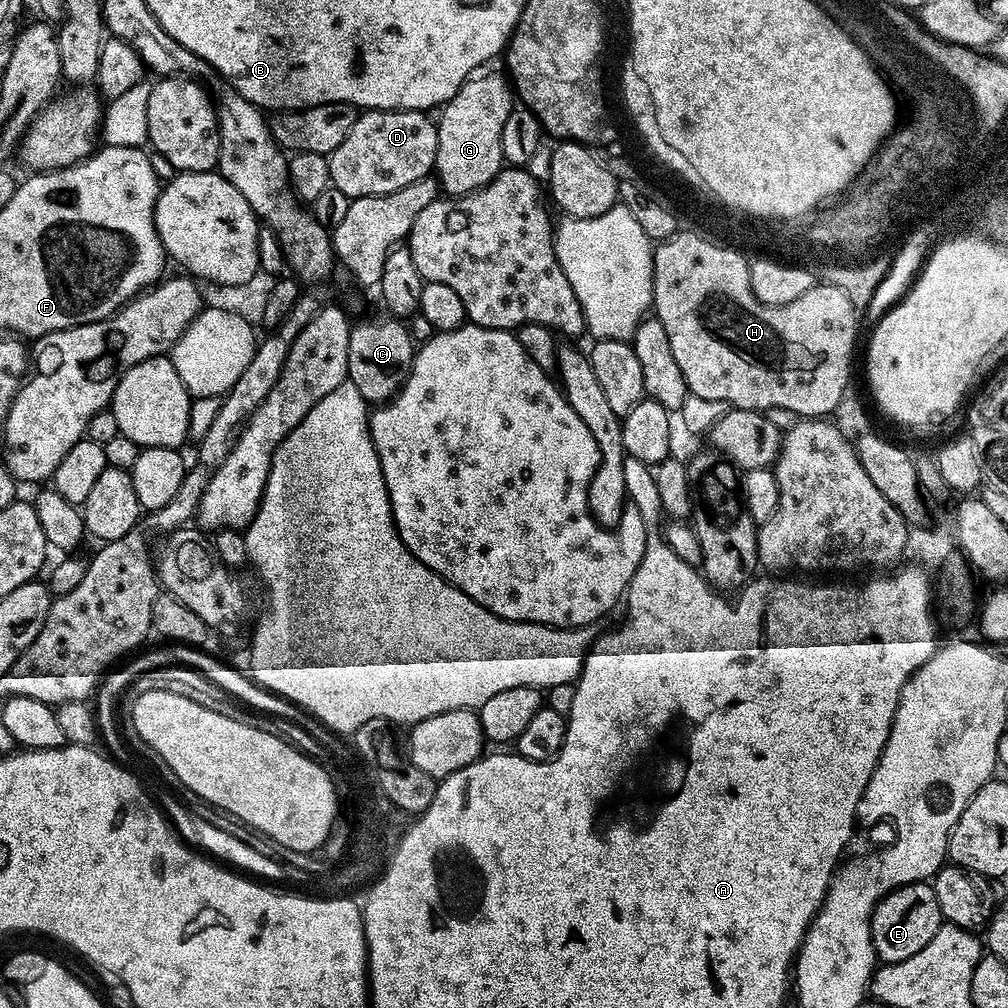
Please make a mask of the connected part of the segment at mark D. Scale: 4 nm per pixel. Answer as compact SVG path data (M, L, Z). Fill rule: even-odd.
M364 110L342 146L328 156L331 187L349 198L385 196L424 180L436 167L436 124L420 110Z

